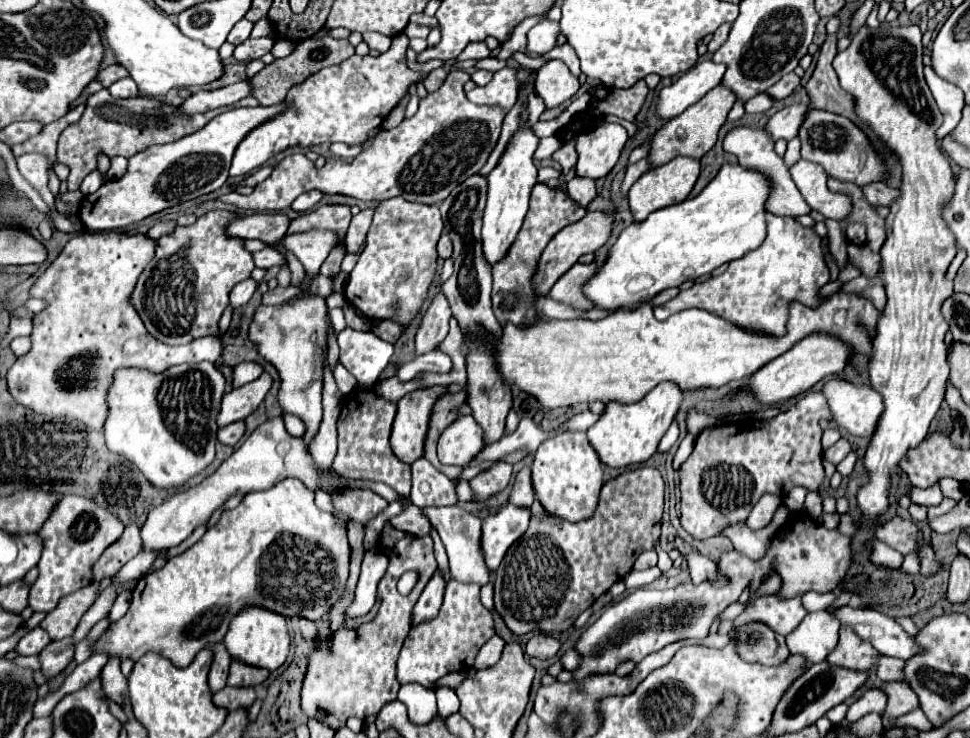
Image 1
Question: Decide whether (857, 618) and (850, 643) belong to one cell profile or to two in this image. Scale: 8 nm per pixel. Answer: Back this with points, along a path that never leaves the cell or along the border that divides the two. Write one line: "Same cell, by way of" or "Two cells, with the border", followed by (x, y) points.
Two cells, with the border (842, 626), (850, 627), (861, 639), (871, 642), (871, 645), (873, 645), (873, 647), (880, 654)

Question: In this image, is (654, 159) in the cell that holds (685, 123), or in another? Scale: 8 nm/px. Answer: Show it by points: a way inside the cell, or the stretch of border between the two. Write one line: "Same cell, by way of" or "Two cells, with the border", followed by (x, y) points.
Same cell, by way of (674, 123), (654, 153)

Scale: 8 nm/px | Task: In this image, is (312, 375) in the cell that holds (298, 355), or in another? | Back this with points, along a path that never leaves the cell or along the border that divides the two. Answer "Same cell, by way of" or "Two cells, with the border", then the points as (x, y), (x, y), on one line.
Same cell, by way of (301, 365)

